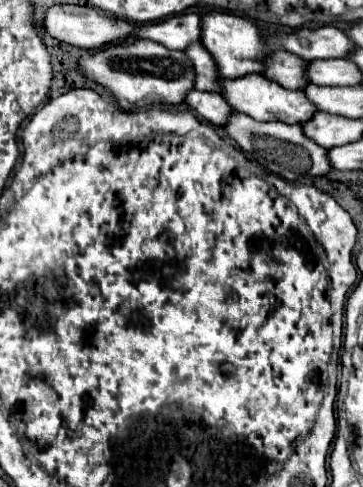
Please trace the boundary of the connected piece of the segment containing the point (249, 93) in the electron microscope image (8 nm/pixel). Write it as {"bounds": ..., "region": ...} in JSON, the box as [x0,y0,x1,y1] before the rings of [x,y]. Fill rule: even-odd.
{"bounds":[220,73,316,123],"region":[[[250,73],[248,77],[240,79],[224,79],[220,85],[220,95],[232,105],[232,109],[246,113],[258,121],[284,121],[284,123],[298,123],[298,121],[308,121],[312,113],[316,113],[316,107],[304,97],[302,91],[290,91],[280,87],[274,81],[268,81],[262,75]]]}

